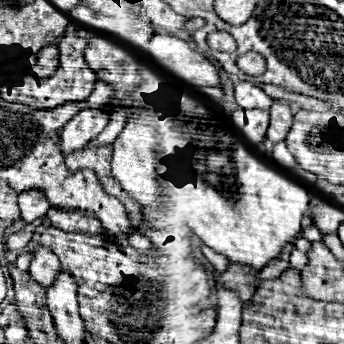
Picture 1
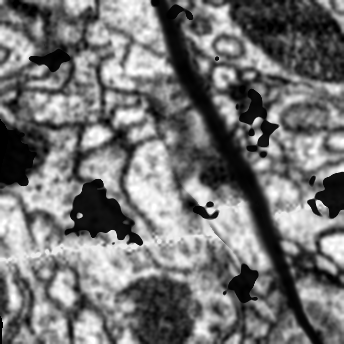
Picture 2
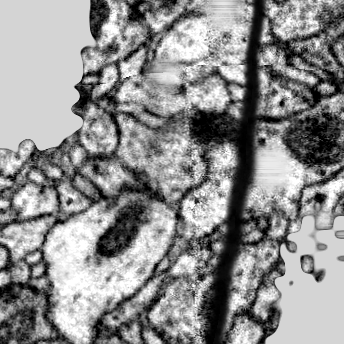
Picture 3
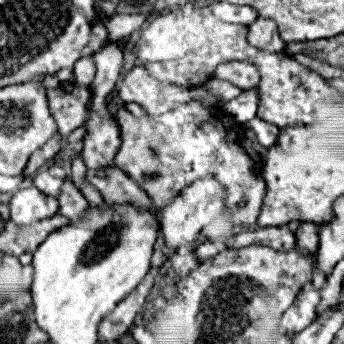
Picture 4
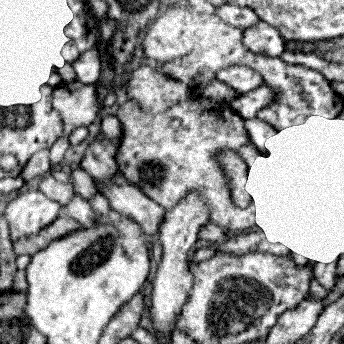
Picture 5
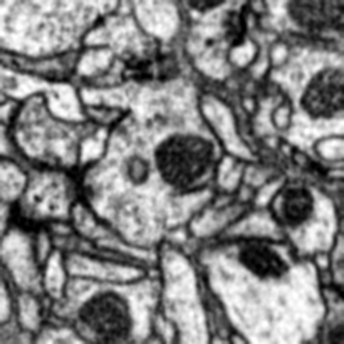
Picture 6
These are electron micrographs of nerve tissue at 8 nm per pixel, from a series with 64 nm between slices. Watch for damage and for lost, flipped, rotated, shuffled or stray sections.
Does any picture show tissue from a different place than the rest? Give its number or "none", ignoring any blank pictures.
none

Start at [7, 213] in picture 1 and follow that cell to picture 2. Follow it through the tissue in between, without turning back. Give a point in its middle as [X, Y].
[9, 222]

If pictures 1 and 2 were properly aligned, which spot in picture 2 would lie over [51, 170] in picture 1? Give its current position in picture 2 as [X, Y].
[57, 187]

